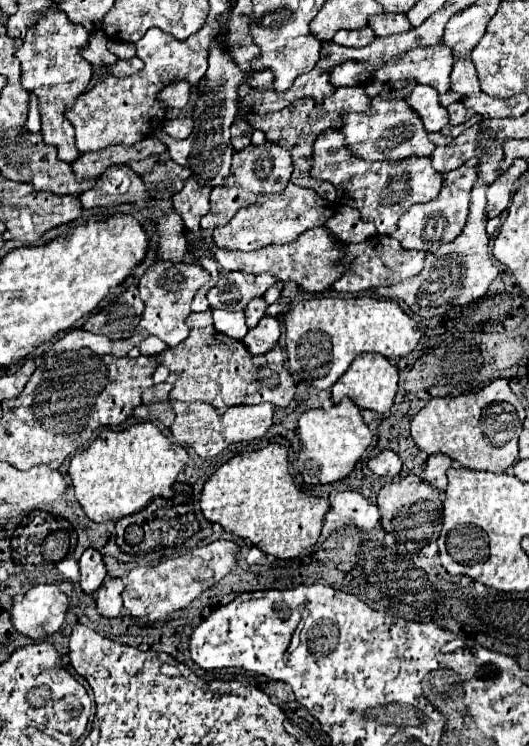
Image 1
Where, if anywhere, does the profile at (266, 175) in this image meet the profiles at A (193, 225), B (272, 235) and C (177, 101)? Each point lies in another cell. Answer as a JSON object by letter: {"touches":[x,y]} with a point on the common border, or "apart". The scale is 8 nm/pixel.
{"A":{"touches":[206,213]},"B":{"touches":[250,205]},"C":"apart"}

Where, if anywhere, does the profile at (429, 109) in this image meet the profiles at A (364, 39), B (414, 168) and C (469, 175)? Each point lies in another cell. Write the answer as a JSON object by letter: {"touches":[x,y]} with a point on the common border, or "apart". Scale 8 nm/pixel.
{"A":"apart","B":"apart","C":"apart"}

